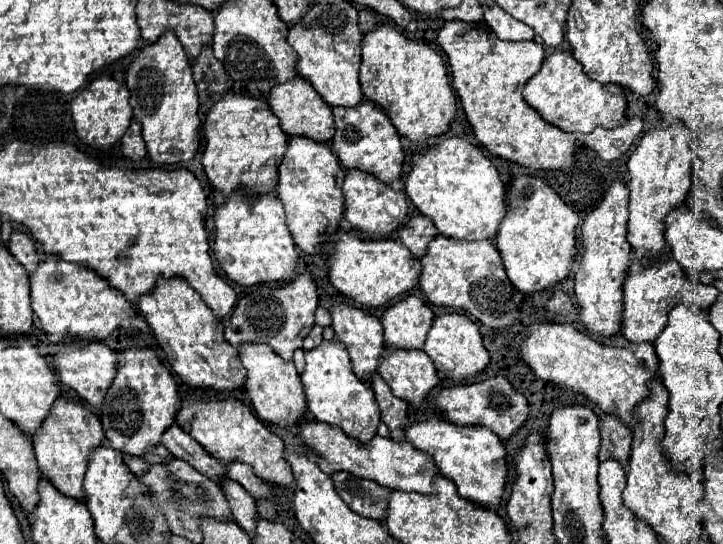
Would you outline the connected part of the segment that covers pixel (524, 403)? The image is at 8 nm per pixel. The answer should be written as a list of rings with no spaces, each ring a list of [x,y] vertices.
[[[504,376],[488,378],[488,380],[482,380],[478,384],[470,384],[470,386],[444,388],[444,390],[436,392],[434,404],[446,414],[446,418],[452,424],[460,424],[460,426],[474,426],[474,424],[478,424],[478,426],[486,426],[502,440],[508,440],[516,430],[520,430],[522,424],[530,416],[528,400],[520,392],[516,392]]]

